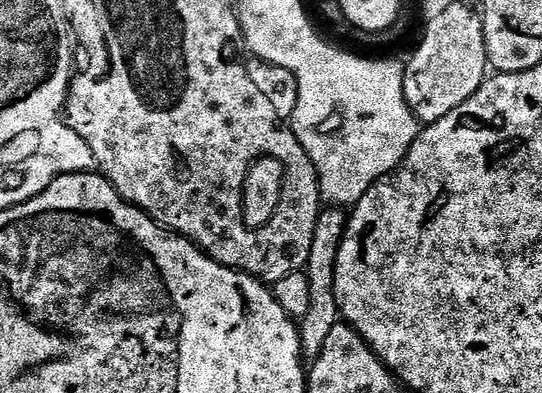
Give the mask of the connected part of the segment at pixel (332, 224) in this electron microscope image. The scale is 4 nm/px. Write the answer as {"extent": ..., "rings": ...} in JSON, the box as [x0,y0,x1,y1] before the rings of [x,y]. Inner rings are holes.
{"extent":[299,206,349,361],"rings":[[[328,206],[321,211],[318,226],[314,226],[314,242],[310,242],[310,258],[306,275],[310,286],[310,302],[304,316],[299,317],[300,349],[304,352],[305,361],[315,360],[326,346],[326,338],[336,324],[341,323],[340,307],[334,294],[334,270],[338,262],[338,250],[342,246],[344,231],[348,225],[349,213],[340,206]]]}

